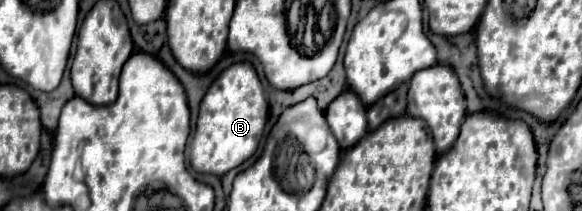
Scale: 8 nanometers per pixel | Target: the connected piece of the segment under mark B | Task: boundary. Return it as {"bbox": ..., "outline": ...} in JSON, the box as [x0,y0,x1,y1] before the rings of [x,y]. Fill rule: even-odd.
{"bbox":[190,62,268,176],"outline":[[[250,62],[232,64],[208,88],[202,104],[196,134],[190,144],[190,166],[200,174],[224,176],[254,156],[264,134],[268,102],[260,78]]]}

